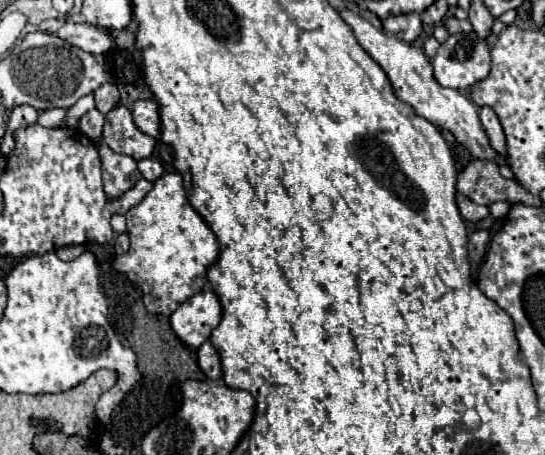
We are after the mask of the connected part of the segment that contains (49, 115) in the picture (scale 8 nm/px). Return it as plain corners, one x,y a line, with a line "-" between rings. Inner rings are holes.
53,108
53,110
45,110
39,116
39,124
45,126
45,128
59,128
63,118
65,118
65,110
63,108

